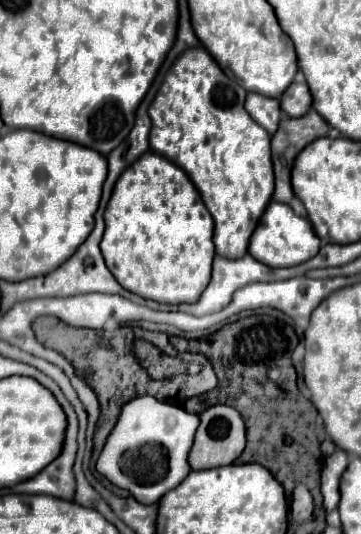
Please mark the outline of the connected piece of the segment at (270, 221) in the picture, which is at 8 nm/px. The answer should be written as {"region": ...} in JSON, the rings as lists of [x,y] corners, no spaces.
{"region":[[[271,201],[251,235],[249,255],[269,267],[293,267],[293,265],[299,265],[303,261],[309,261],[311,257],[315,257],[319,247],[321,247],[321,241],[315,235],[309,219],[297,217],[293,213],[293,209],[285,203]]]}

